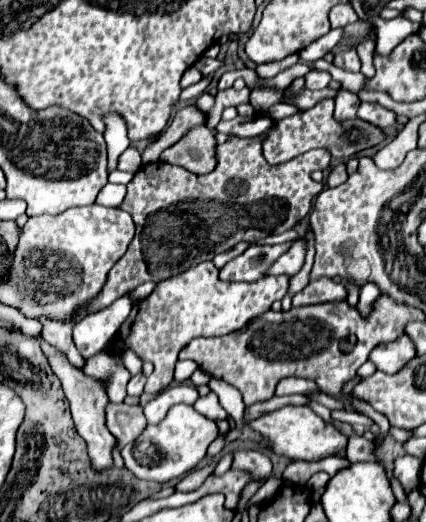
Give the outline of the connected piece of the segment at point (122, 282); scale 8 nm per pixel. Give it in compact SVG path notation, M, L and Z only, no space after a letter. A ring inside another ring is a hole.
M275 124L267 132L253 138L229 134L227 142L215 148L215 170L203 176L163 160L141 166L127 184L127 196L121 204L121 208L131 214L137 226L135 238L131 240L127 252L111 268L103 290L87 304L79 306L71 320L63 322L45 320L45 316L39 318L43 330L37 338L51 344L53 348L59 348L59 352L63 352L71 364L81 368L85 360L79 356L71 340L71 332L83 316L103 310L119 296L125 296L143 282L167 280L199 262L213 260L217 252L227 252L239 242L251 244L263 240L263 236L283 234L299 220L303 220L311 210L313 198L325 186L323 182L315 182L311 174L315 170L329 168L331 152L327 152L327 148L315 148L285 164L271 166L267 160L263 160L261 148L263 140L273 128Z

